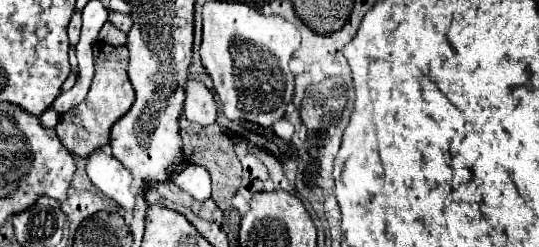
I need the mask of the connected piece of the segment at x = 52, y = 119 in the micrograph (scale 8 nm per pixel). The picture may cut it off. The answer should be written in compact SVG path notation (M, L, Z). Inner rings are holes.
M52 107L47 109L40 117L41 124L43 127L55 128L55 126L61 120L61 115L57 113Z

